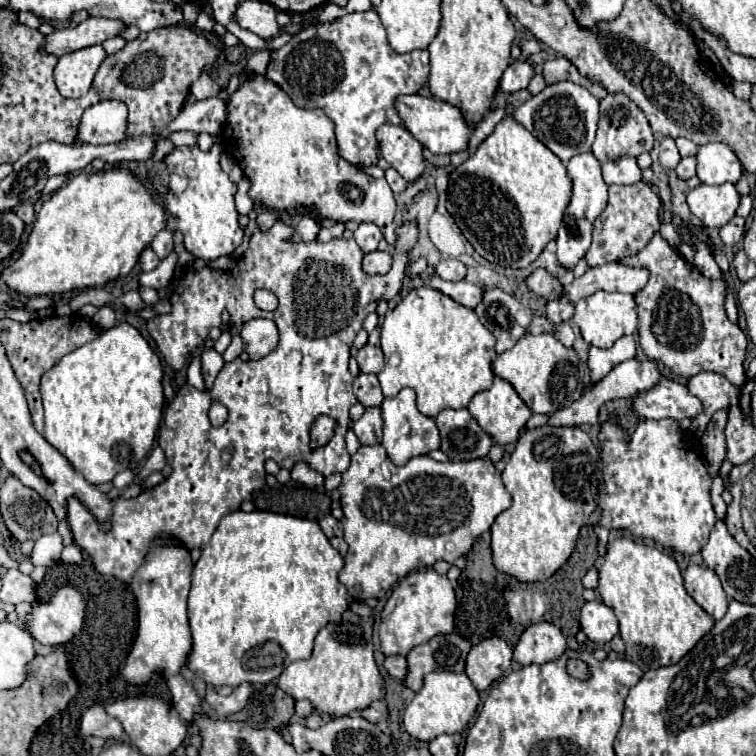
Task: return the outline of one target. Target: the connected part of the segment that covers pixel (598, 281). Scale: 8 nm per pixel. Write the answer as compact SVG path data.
M606 263L588 269L582 277L574 279L564 287L564 299L578 303L580 299L592 295L594 291L618 291L636 295L648 283L648 269L628 267L624 263Z

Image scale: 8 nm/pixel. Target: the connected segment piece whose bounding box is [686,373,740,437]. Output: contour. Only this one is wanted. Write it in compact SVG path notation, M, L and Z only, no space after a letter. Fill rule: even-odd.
M698 373L696 377L688 377L686 387L688 393L696 395L702 401L702 414L693 419L690 427L690 432L696 437L704 433L712 415L718 409L728 409L730 405L738 403L740 389L728 383L718 373Z

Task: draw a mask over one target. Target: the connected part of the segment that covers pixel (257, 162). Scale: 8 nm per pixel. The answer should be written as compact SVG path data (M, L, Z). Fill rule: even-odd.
M256 75L244 81L226 103L226 123L222 129L222 147L242 167L250 179L248 195L256 205L290 215L302 213L320 223L320 217L332 221L374 223L384 227L392 223L396 201L384 179L366 175L360 167L344 161L338 153L334 125L322 109L300 109L274 81Z

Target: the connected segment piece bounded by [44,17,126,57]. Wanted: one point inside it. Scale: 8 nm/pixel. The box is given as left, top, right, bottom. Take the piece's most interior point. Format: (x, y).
(94, 30)

